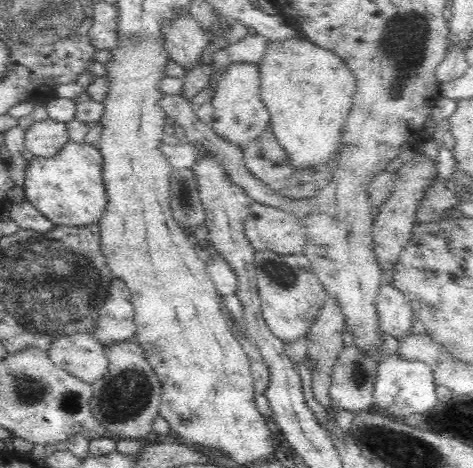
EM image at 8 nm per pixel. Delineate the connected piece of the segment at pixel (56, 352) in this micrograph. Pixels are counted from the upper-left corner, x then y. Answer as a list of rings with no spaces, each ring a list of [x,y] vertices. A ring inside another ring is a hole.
[[[79,332],[54,337],[47,353],[52,362],[76,378],[94,384],[108,372],[109,360],[103,345],[93,333]]]

